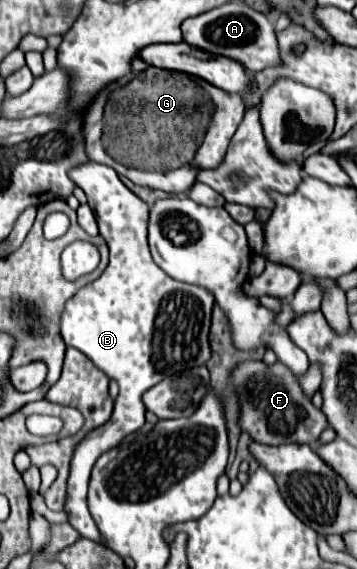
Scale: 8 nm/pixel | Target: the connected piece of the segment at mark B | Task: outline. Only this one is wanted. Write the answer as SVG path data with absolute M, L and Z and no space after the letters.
M93 162L93 164L83 164L81 168L73 170L71 176L73 176L73 182L85 190L89 198L89 206L97 218L97 224L101 226L101 236L105 238L109 246L109 266L95 282L83 286L73 298L67 300L61 312L61 318L59 318L59 330L67 346L73 346L79 352L83 352L101 372L107 374L107 378L117 380L119 396L115 400L115 410L113 410L111 420L103 424L101 428L95 428L93 432L89 432L89 436L85 436L85 440L77 446L73 454L73 464L71 464L71 474L69 474L69 504L65 506L65 512L69 514L69 524L77 528L81 536L97 544L103 544L105 540L87 510L87 484L89 484L91 468L103 452L107 452L109 448L115 448L125 436L143 428L145 424L143 394L149 388L153 388L161 380L181 370L207 364L207 360L211 358L209 322L211 322L211 308L213 308L215 298L201 286L177 282L175 278L167 276L161 268L157 268L157 264L153 264L153 258L147 246L147 232L145 232L145 224L149 218L149 206L121 182L121 178L117 176L113 168Z

